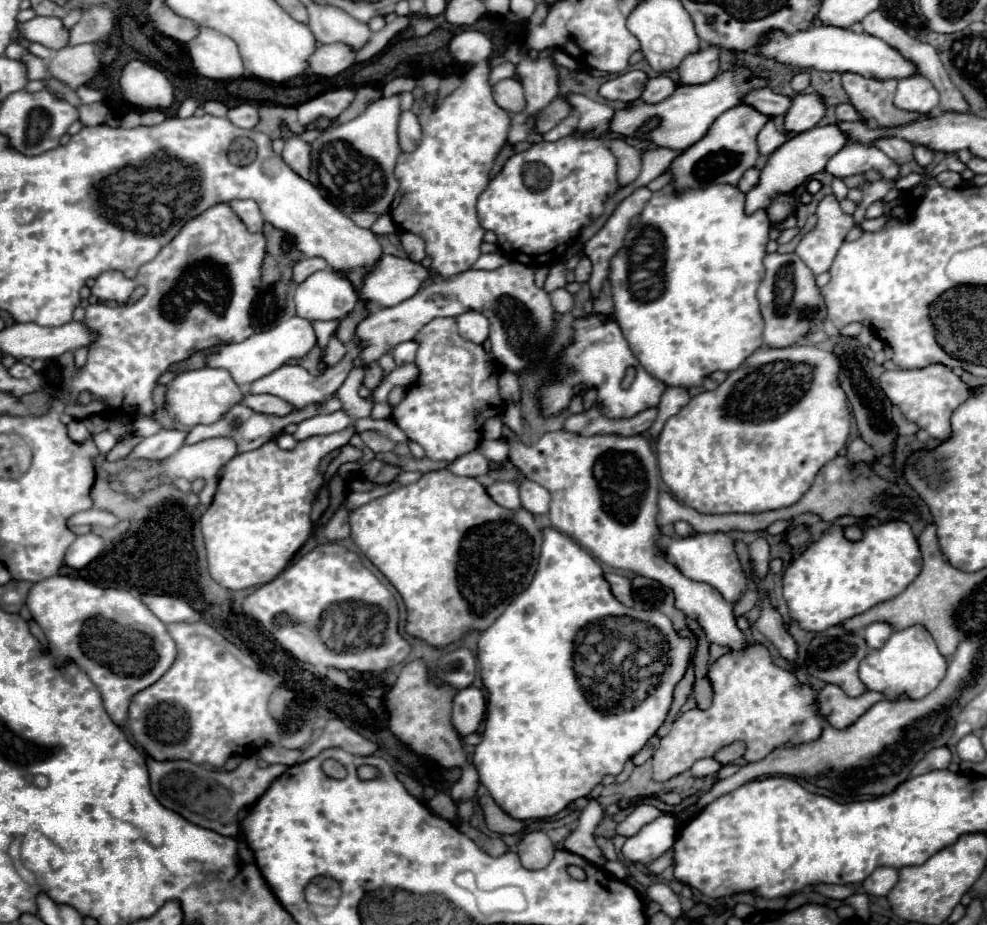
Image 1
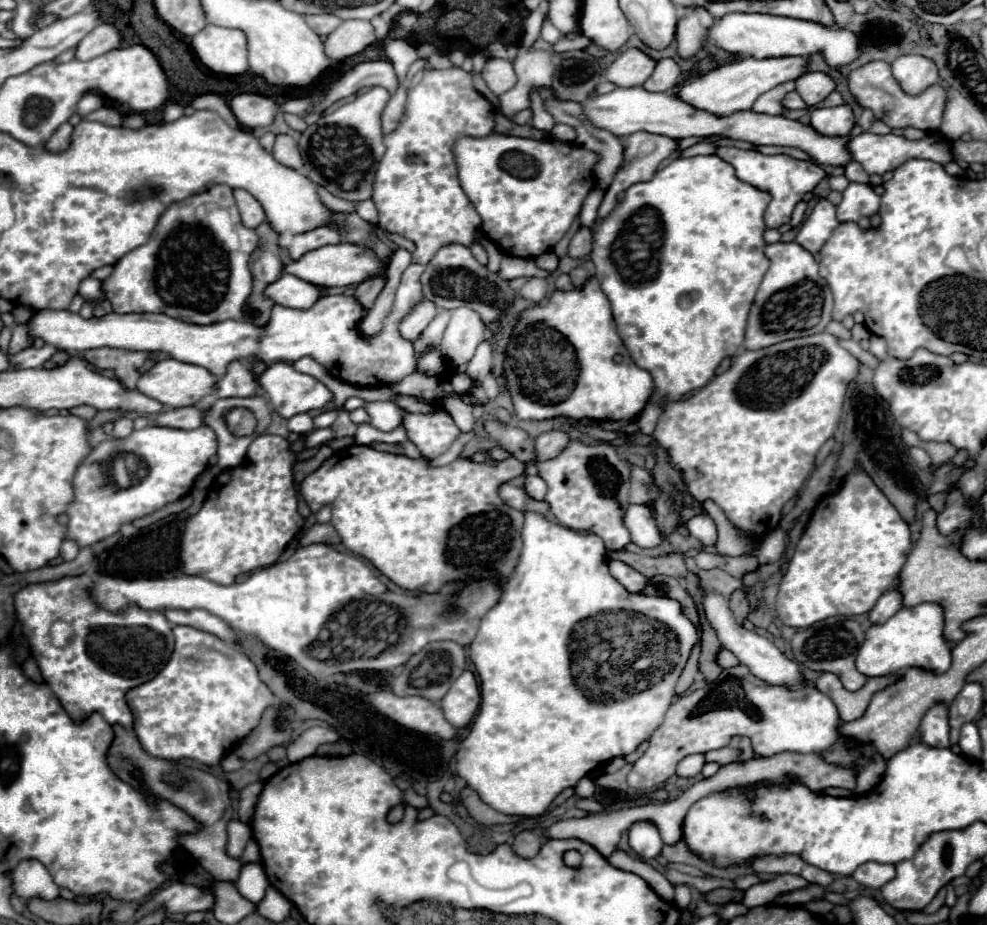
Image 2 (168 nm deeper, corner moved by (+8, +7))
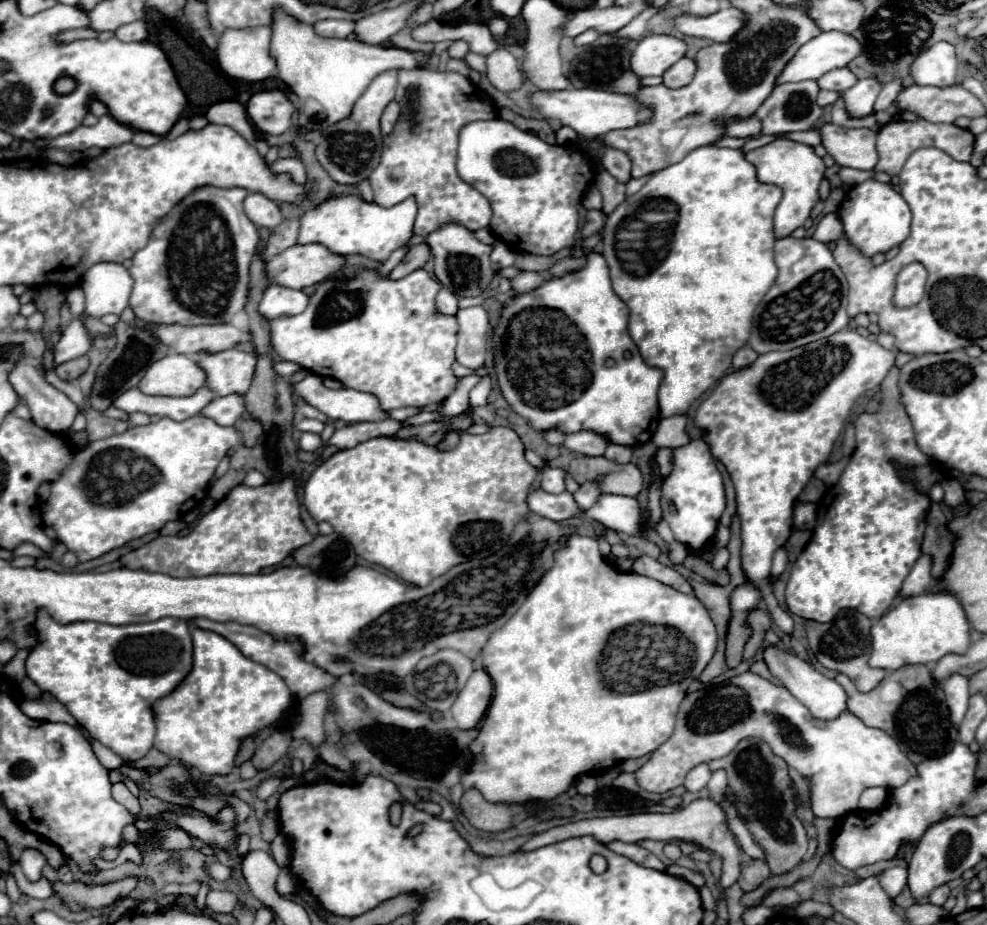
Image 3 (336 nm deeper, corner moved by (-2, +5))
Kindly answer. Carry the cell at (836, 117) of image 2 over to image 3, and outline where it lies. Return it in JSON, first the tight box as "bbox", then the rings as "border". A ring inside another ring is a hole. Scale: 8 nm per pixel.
{"bbox":[842,79,880,119],"border":[[[860,79],[854,87],[850,87],[842,97],[846,103],[846,111],[852,119],[862,119],[872,115],[874,101],[880,93],[880,83],[876,79]]]}

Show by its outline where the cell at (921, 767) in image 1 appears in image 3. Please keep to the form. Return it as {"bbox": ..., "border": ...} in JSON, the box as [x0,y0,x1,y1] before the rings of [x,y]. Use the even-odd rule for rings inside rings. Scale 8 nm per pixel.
{"bbox":[944,675,968,727],"border":[[[952,675],[948,677],[944,683],[944,695],[946,695],[946,705],[948,705],[948,711],[950,711],[950,723],[952,727],[960,727],[962,719],[964,719],[964,713],[968,709],[968,677],[962,677],[962,675]]]}

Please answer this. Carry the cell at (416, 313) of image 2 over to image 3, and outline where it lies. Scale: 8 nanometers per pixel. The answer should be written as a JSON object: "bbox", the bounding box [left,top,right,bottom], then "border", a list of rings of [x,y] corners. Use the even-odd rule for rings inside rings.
{"bbox":[436,287,458,315],"border":[[[446,287],[440,289],[440,293],[436,295],[436,311],[442,315],[456,315],[458,311],[456,295],[452,295],[452,291],[448,291]]]}

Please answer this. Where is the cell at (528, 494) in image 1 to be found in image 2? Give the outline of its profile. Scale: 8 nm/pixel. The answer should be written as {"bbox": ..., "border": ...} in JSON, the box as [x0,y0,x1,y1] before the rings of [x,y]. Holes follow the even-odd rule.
{"bbox":[524,475,546,499],"border":[[[528,475],[526,483],[524,483],[524,489],[534,499],[544,499],[544,495],[546,495],[546,483],[544,483],[544,479],[540,475]]]}

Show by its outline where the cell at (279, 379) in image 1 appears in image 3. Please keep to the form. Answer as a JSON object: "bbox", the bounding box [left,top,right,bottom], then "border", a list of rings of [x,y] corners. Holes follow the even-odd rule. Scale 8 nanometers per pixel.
{"bbox":[294,373,386,423],"border":[[[308,373],[302,381],[294,383],[294,395],[334,421],[342,419],[346,423],[360,423],[386,419],[386,413],[380,409],[374,395],[352,389],[328,389],[322,383],[322,377],[314,373]]]}

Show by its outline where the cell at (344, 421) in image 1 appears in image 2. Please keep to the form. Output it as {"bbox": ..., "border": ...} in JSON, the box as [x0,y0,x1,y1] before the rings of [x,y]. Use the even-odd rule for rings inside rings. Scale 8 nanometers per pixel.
{"bbox":[288,413,312,435],"border":[[[300,413],[300,415],[290,417],[288,419],[288,431],[298,433],[298,435],[310,433],[312,431],[312,417],[308,413]]]}

